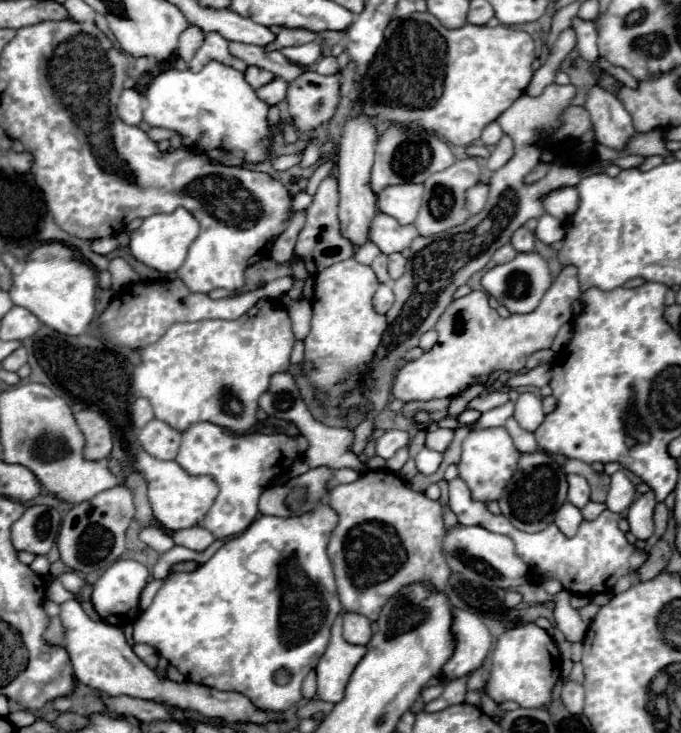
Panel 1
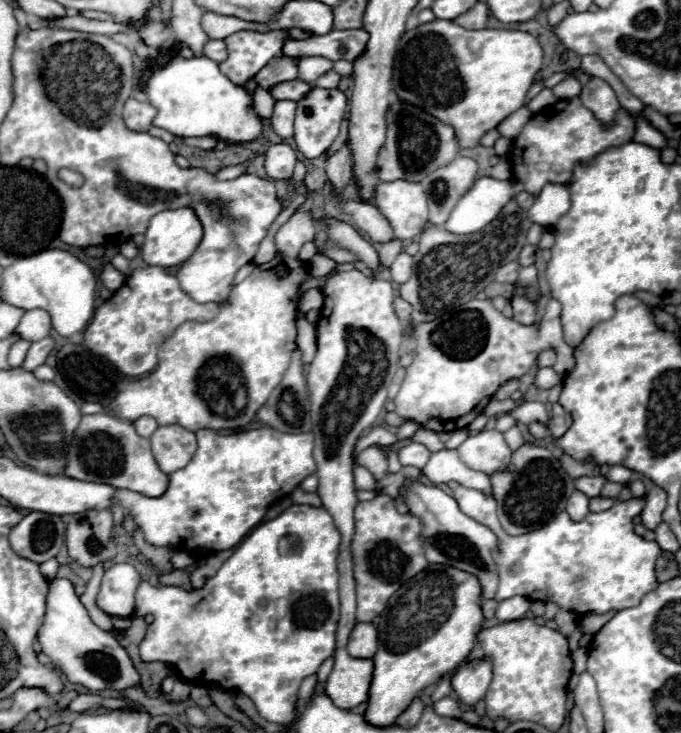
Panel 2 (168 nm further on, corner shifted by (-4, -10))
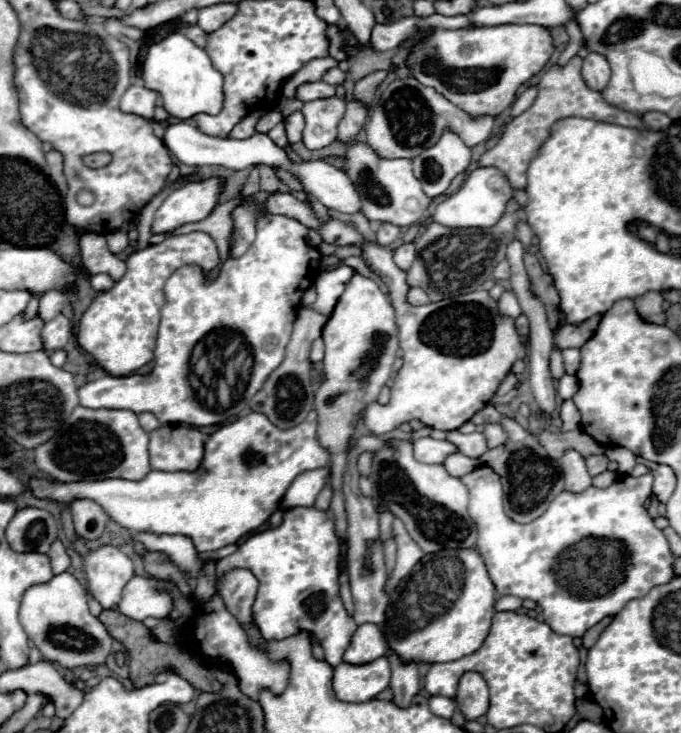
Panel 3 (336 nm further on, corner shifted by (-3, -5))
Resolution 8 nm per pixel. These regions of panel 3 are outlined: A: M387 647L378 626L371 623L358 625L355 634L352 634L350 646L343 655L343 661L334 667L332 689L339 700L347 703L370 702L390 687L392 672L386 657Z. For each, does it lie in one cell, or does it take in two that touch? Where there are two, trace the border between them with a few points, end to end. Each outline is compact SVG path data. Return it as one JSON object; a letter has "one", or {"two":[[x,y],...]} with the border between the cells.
{"A":{"two":[[385,657],[377,657],[367,663],[351,664],[345,661],[342,662]]}}

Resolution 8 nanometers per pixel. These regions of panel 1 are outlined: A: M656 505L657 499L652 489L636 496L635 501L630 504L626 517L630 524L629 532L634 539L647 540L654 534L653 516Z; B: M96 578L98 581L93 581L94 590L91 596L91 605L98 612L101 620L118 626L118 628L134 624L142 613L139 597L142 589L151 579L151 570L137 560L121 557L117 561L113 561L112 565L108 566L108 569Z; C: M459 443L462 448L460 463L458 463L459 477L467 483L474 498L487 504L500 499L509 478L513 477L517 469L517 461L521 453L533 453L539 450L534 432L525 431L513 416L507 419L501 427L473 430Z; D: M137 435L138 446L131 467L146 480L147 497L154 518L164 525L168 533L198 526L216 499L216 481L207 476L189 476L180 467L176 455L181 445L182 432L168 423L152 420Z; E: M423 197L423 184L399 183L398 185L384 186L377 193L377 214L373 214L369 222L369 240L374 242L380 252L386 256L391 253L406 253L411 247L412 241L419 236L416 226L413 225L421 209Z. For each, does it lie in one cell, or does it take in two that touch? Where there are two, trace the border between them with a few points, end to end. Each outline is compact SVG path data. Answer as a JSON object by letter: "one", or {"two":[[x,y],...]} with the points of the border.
{"A":"one","B":"one","C":{"two":[[502,426],[505,428],[513,444],[521,452]]},"D":{"two":[[138,445],[157,458],[175,459]]},"E":{"two":[[378,211],[393,216],[401,224],[412,224]]}}

